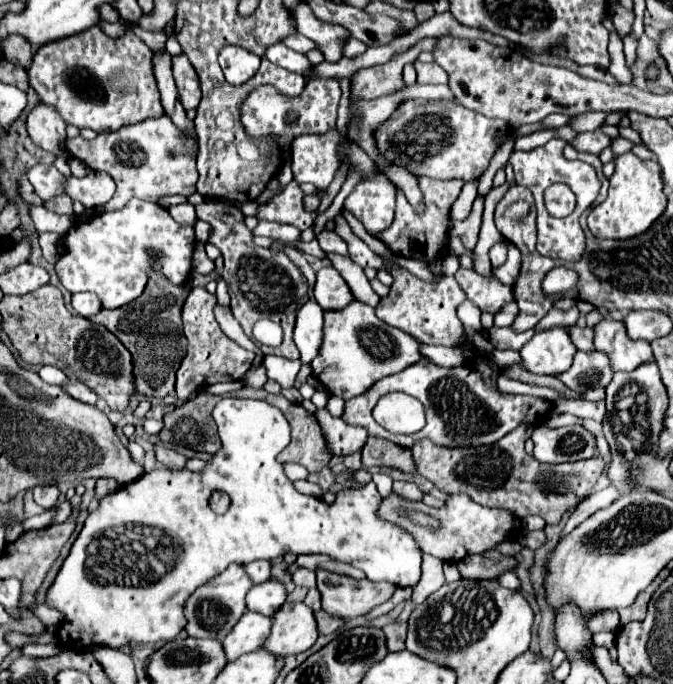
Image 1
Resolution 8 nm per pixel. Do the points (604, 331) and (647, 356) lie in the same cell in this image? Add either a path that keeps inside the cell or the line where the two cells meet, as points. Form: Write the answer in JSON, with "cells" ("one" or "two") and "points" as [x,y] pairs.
{"cells":"one","points":[[617,326],[621,336]]}

